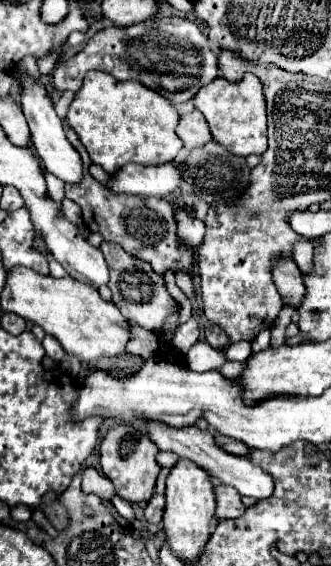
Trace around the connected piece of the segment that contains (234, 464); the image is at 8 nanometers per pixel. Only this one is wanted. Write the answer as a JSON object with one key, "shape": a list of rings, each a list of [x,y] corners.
{"shape":[[[146,421],[146,431],[148,431],[148,437],[156,443],[156,447],[160,451],[172,451],[178,457],[188,457],[192,461],[198,461],[210,473],[214,473],[216,479],[220,479],[224,485],[234,487],[240,495],[254,497],[254,499],[272,497],[272,493],[274,493],[272,475],[268,475],[268,471],[252,465],[252,461],[248,457],[238,457],[238,455],[232,455],[232,453],[220,449],[214,443],[214,429],[198,429],[196,425],[176,429],[176,427],[170,427],[170,425],[162,425],[160,421]]]}

